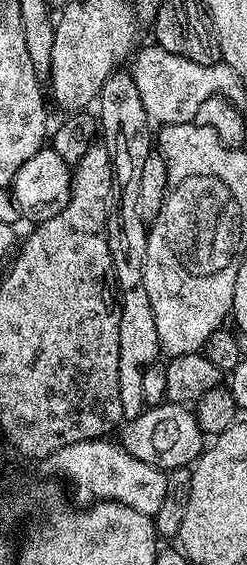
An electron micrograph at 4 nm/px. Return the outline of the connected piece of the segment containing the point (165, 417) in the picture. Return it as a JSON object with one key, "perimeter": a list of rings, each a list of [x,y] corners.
{"perimeter":[[[165,403],[145,408],[142,415],[123,426],[122,444],[125,451],[165,471],[187,469],[206,448],[206,435],[198,427],[195,412],[188,405]]]}

